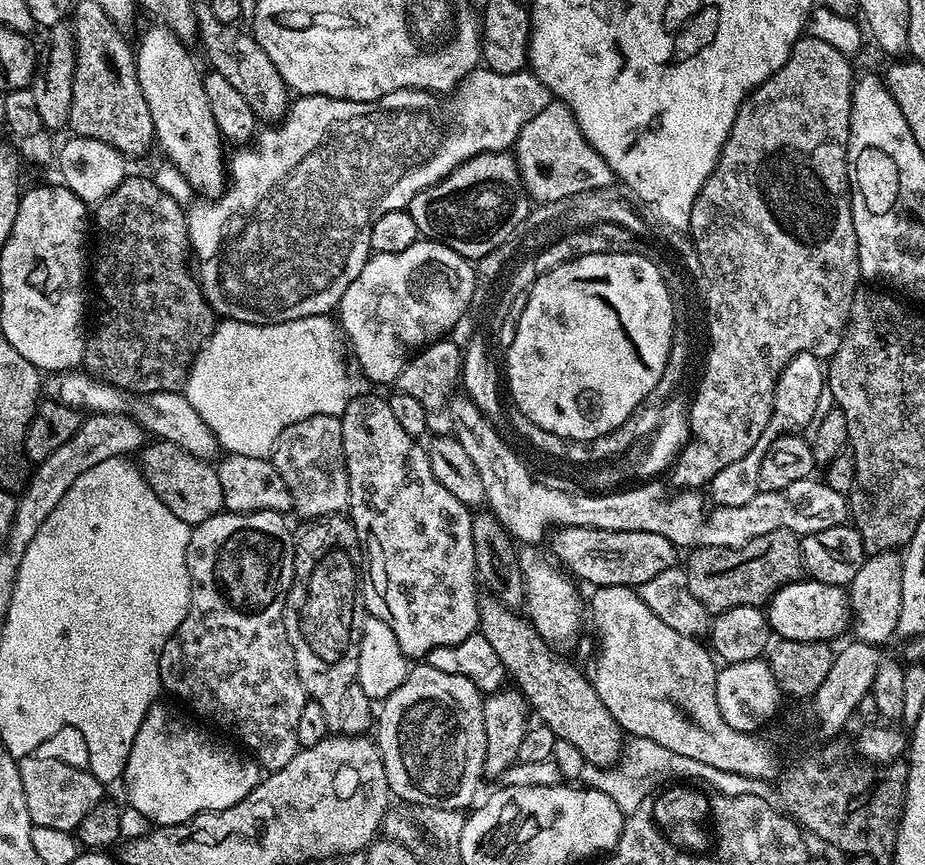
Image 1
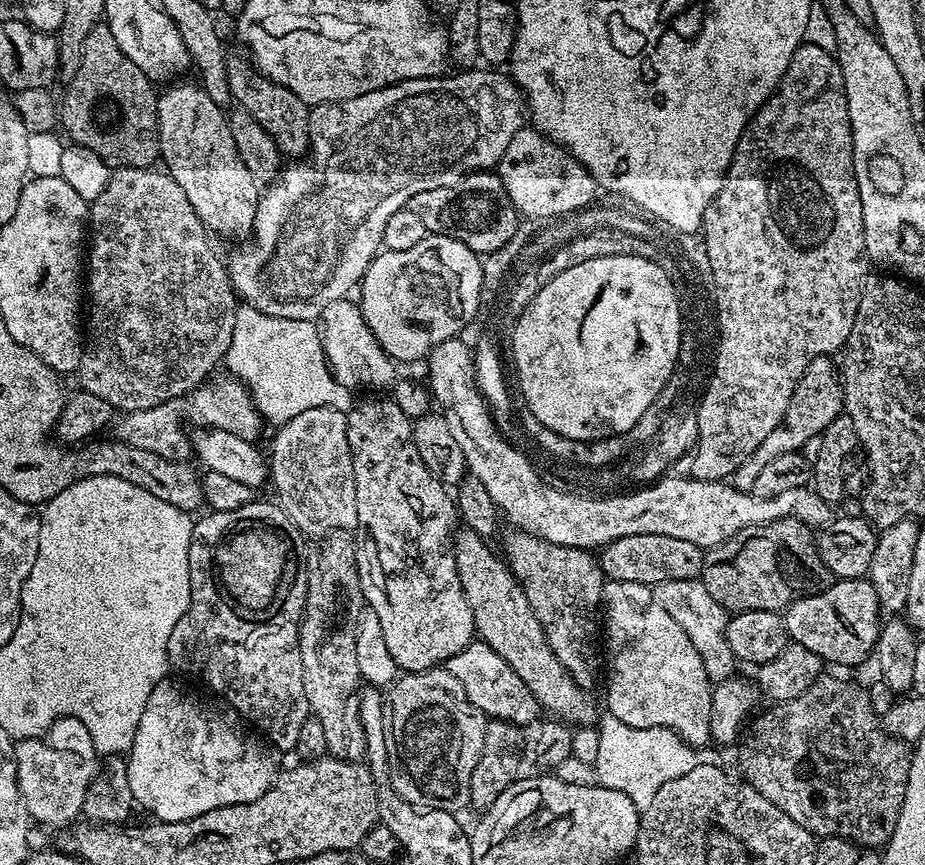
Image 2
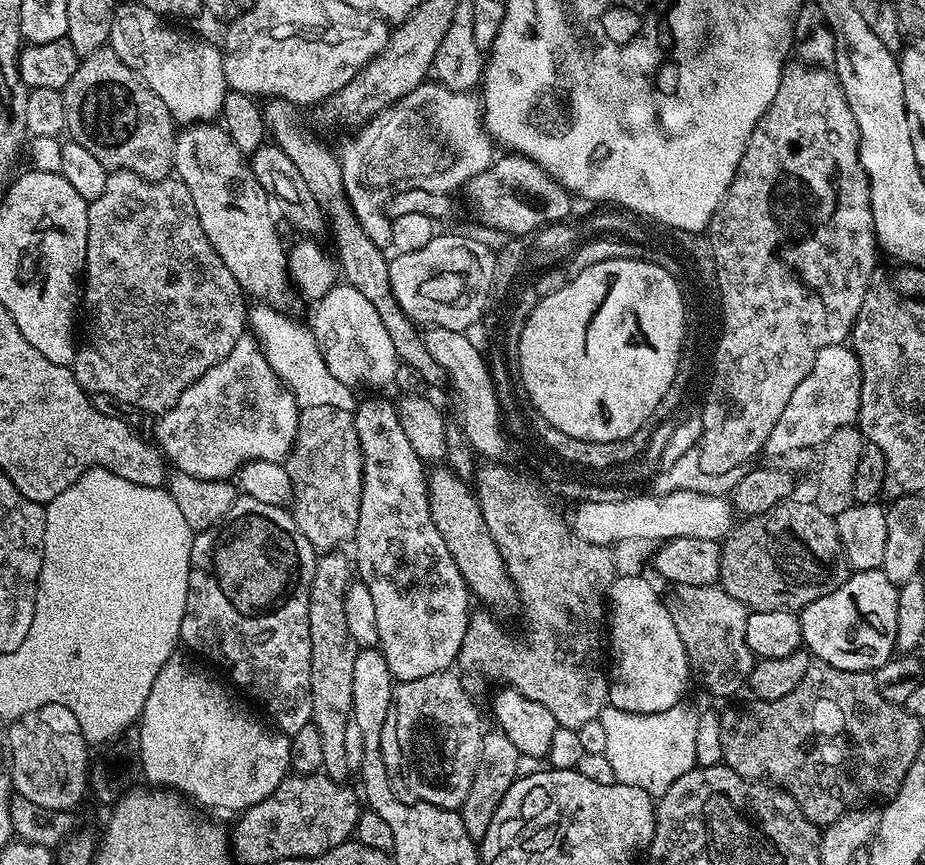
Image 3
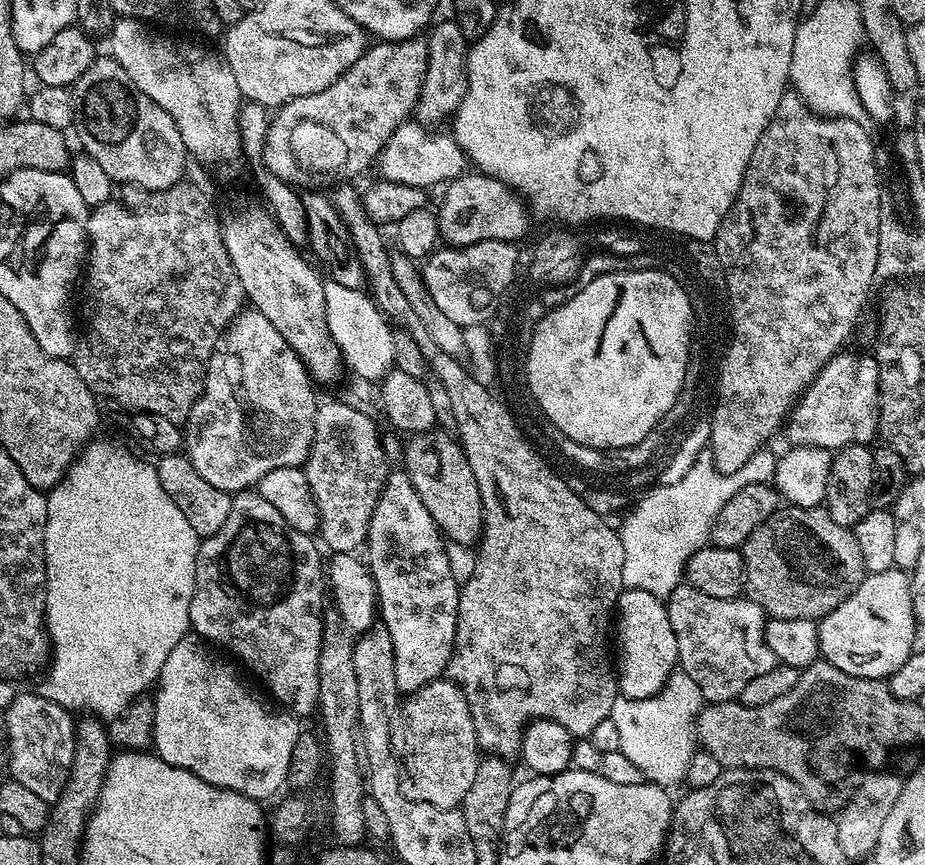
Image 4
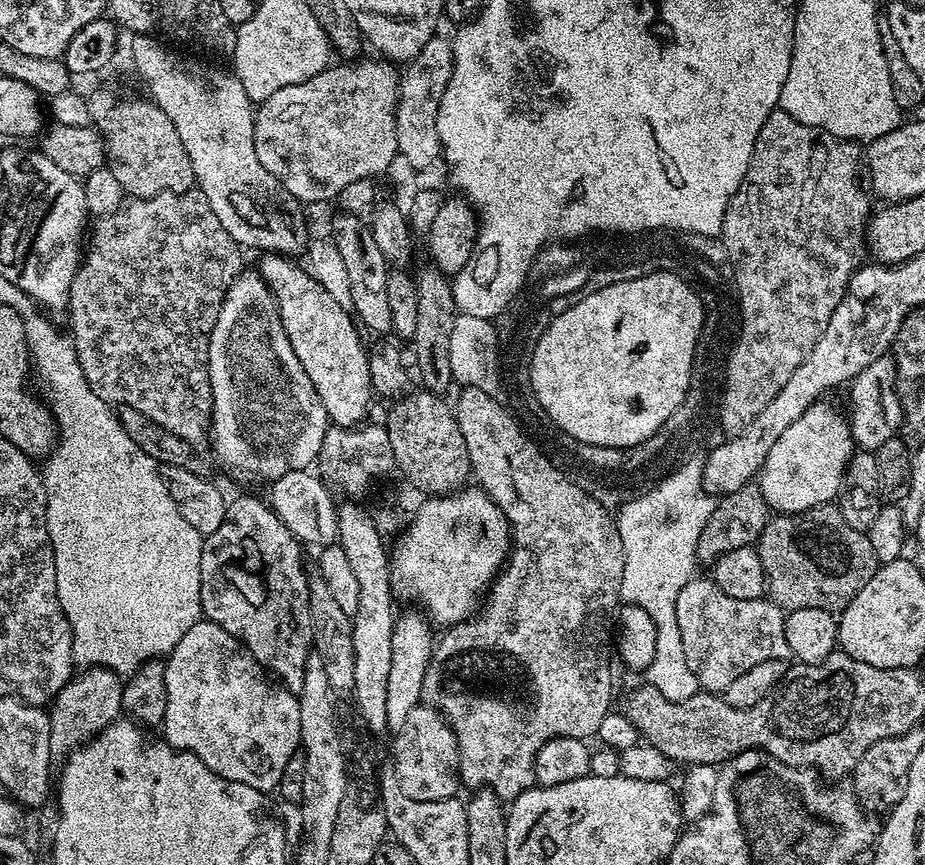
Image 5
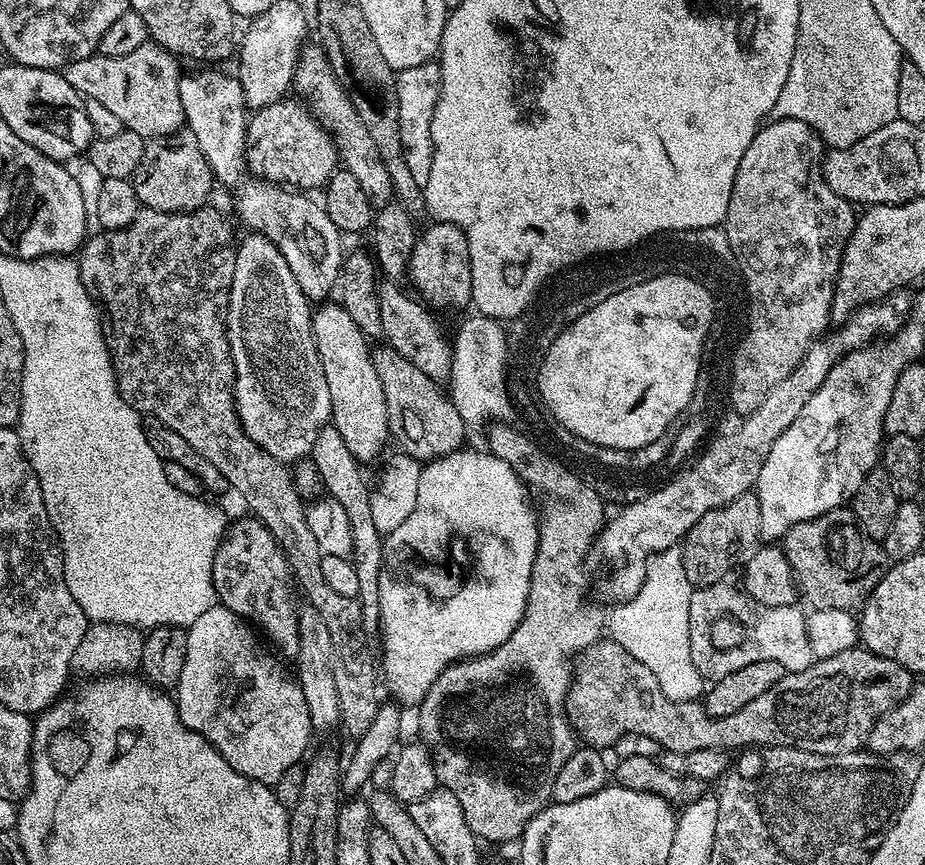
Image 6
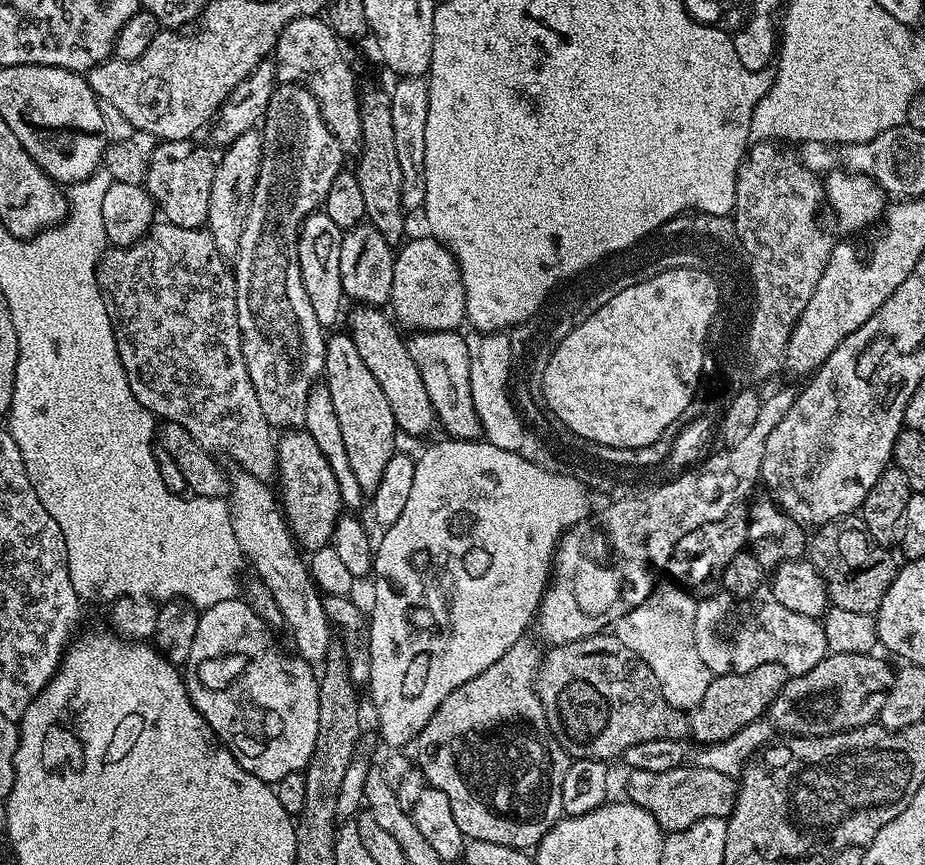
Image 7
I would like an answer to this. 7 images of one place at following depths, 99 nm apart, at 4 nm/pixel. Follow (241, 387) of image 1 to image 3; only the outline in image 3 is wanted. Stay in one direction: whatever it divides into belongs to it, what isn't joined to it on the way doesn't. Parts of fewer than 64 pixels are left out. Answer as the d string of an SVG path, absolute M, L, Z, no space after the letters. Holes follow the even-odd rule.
M266 302L253 303L250 308L250 332L258 338L258 343L264 350L264 357L277 372L280 379L288 385L296 396L296 403L301 409L310 406L338 406L342 410L352 412L358 403L358 396L351 387L334 378L327 369L323 354L313 333L307 327L295 324L288 316L283 316L276 307Z

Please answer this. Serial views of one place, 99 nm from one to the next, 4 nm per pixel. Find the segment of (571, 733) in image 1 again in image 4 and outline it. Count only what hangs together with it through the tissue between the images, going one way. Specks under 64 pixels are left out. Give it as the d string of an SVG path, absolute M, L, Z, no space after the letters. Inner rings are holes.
M444 430L418 432L409 440L412 441L404 448L402 468L408 473L414 490L418 490L422 506L430 510L430 518L434 518L436 527L449 541L475 545L484 530L484 507L463 445L455 435Z

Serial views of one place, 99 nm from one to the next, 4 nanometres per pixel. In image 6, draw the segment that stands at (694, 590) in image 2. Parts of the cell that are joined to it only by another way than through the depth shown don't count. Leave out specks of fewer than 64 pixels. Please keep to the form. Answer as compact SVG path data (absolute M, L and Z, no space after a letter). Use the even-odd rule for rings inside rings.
M729 582L709 584L695 589L690 598L688 625L690 626L690 654L694 666L705 681L715 682L742 670L749 661L777 660L785 673L805 672L813 667L814 657L810 650L810 638L806 635L808 617L805 609L796 604L787 604L777 608L764 608L748 597L748 593L736 588ZM716 608L732 608L732 616L740 623L732 644L725 648L712 645L712 627L716 624Z

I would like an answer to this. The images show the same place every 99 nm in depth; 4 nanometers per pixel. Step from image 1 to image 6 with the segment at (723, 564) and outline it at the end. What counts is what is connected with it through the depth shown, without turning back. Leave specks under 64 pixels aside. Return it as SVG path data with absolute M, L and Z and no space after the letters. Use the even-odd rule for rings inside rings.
M837 510L827 512L813 520L798 522L789 528L782 537L784 557L790 562L792 573L796 575L799 591L817 608L833 608L834 610L856 610L863 605L868 596L876 588L876 583L884 576L886 571L886 557L881 541L872 540L864 535L854 523L851 511ZM820 528L832 528L824 545L820 548Z

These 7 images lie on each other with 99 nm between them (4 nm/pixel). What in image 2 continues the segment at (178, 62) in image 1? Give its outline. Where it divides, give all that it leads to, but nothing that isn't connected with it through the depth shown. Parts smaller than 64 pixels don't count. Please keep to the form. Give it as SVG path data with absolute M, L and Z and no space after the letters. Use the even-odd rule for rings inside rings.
M199 83L171 84L167 85L169 88L165 92L161 91L156 97L160 135L159 159L162 164L164 160L163 167L168 175L174 178L174 182L178 182L182 190L186 190L186 198L190 198L190 206L194 206L194 214L198 214L209 233L247 237L254 226L256 201L260 199L262 192L259 187L256 189L257 177L244 165L238 154L225 109L216 105Z

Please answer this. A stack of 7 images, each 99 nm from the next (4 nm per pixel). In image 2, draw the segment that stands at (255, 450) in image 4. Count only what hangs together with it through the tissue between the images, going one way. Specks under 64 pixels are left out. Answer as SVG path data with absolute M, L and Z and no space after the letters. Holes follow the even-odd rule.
M227 379L220 380L217 384L205 382L199 388L193 388L187 396L178 396L175 400L162 406L154 406L150 410L123 413L114 424L115 439L138 450L150 450L150 454L158 454L171 460L187 457L190 452L190 436L187 431L184 433L184 420L196 424L192 426L226 430L230 434L238 434L243 440L255 441L258 413L252 393L241 380Z

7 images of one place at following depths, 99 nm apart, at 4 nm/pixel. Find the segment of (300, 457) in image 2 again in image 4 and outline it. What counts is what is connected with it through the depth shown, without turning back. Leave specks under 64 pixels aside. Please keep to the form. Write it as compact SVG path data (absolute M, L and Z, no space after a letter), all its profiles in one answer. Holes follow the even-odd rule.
M328 400L325 404L323 401L317 407L314 438L308 459L302 467L318 506L318 536L324 539L329 553L355 553L365 547L368 523L384 484L388 481L390 465L387 459L389 457L384 451L382 435L376 429L375 422L362 409L343 404L340 400Z

